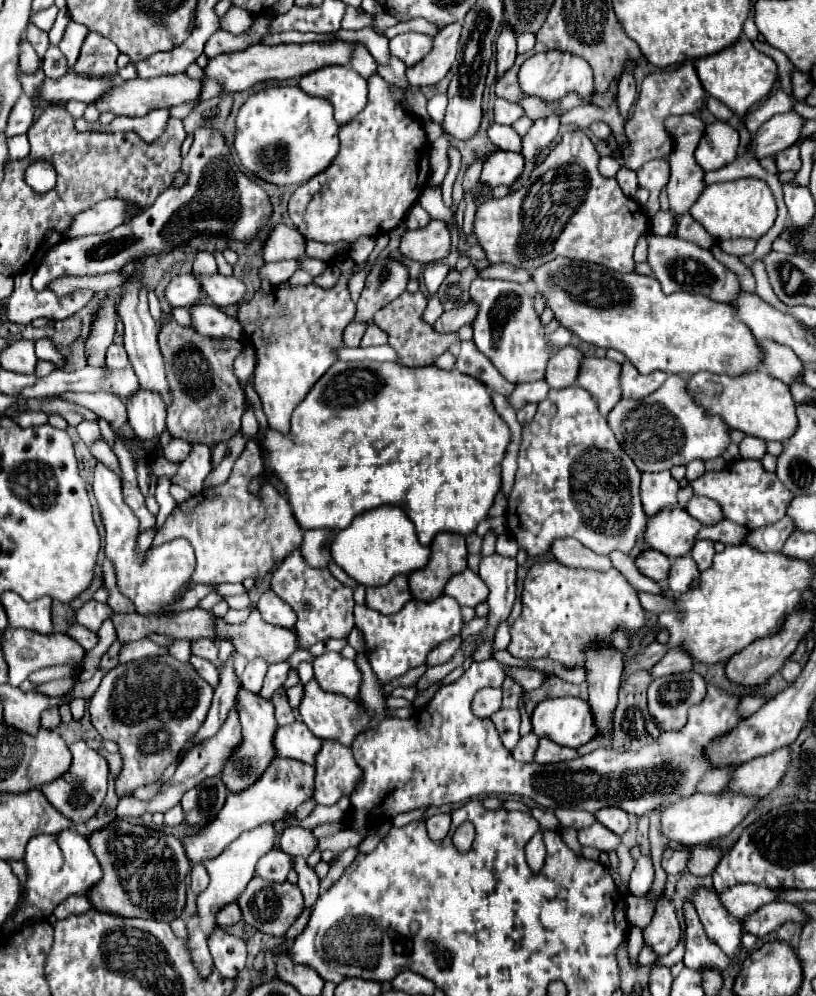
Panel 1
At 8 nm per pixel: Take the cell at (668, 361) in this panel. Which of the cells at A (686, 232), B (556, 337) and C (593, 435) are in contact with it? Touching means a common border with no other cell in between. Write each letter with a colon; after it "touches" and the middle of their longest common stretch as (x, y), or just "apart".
A: apart
B: touches (567, 329)
C: apart

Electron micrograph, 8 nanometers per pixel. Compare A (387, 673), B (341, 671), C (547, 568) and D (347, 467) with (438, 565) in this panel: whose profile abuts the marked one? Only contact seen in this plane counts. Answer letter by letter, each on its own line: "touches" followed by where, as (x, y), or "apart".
A: touches (428, 601)
B: apart
C: apart
D: touches (446, 531)

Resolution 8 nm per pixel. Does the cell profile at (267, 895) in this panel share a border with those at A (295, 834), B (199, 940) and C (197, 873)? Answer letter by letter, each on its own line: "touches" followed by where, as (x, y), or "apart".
A: apart
B: touches (245, 888)
C: apart

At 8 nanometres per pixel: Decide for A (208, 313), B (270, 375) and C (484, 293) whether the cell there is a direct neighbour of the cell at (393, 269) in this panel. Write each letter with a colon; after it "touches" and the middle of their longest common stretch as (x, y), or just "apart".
A: apart
B: touches (355, 310)
C: apart

